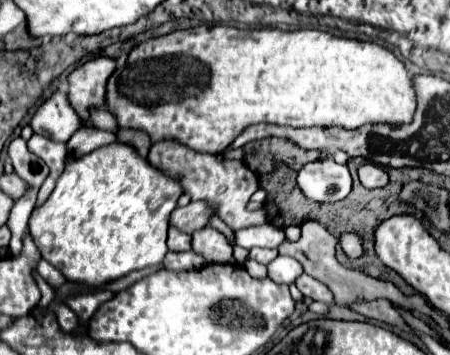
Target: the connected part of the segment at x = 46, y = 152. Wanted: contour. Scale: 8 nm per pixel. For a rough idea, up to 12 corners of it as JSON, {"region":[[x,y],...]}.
{"region":[[43,135],[27,141],[31,153],[43,159],[49,175],[37,203],[45,203],[65,169],[67,147]]}

